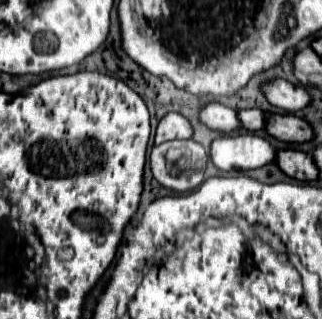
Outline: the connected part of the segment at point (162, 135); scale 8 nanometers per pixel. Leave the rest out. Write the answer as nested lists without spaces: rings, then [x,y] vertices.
[[[168,112],[156,128],[156,144],[162,144],[166,140],[176,140],[176,138],[186,140],[190,136],[192,136],[192,126],[180,112]]]

